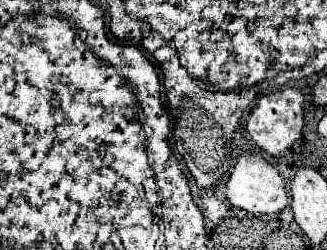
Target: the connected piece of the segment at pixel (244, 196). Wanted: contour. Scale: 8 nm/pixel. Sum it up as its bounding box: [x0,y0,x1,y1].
[224,153,288,213]

